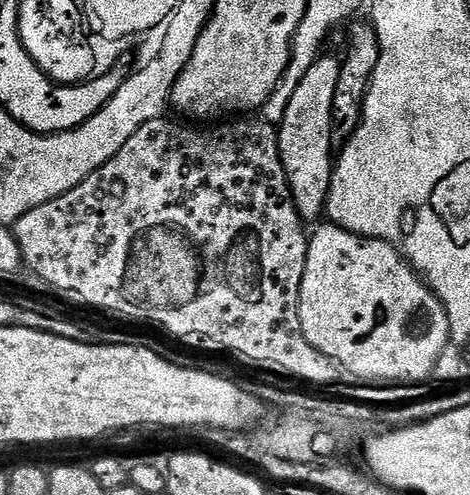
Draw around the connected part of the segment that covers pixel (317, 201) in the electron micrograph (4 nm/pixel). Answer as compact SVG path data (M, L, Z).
M316 58L312 67L299 77L297 89L293 89L286 96L287 108L283 111L283 120L278 120L277 123L281 165L291 186L291 199L297 213L305 221L324 214L333 170L331 118L340 60L323 58Z

